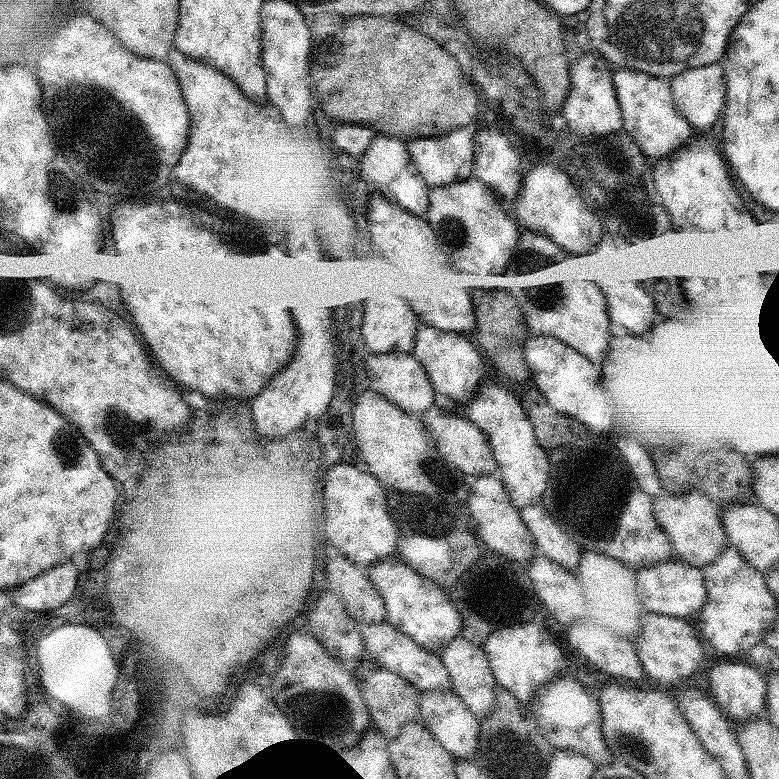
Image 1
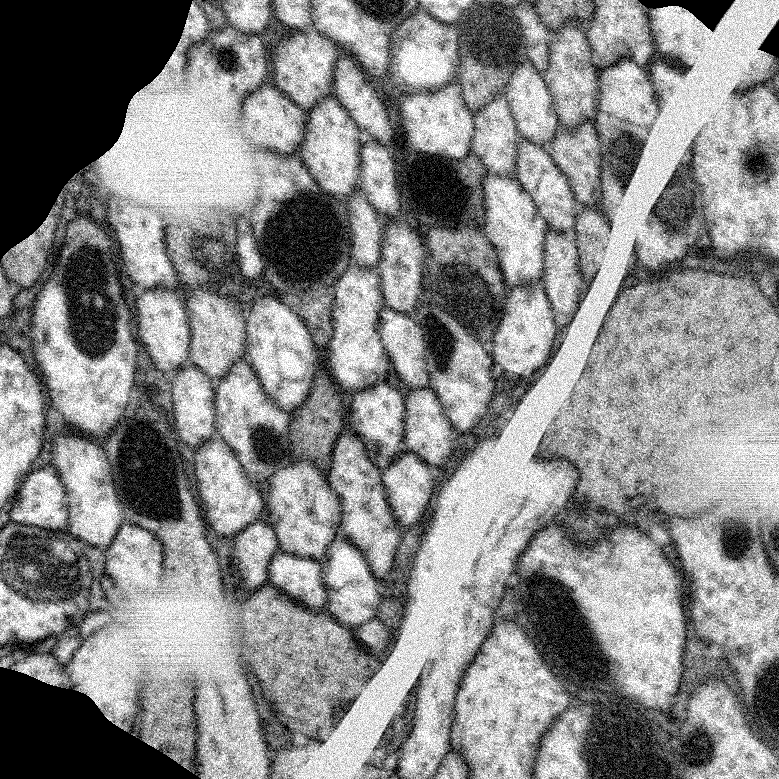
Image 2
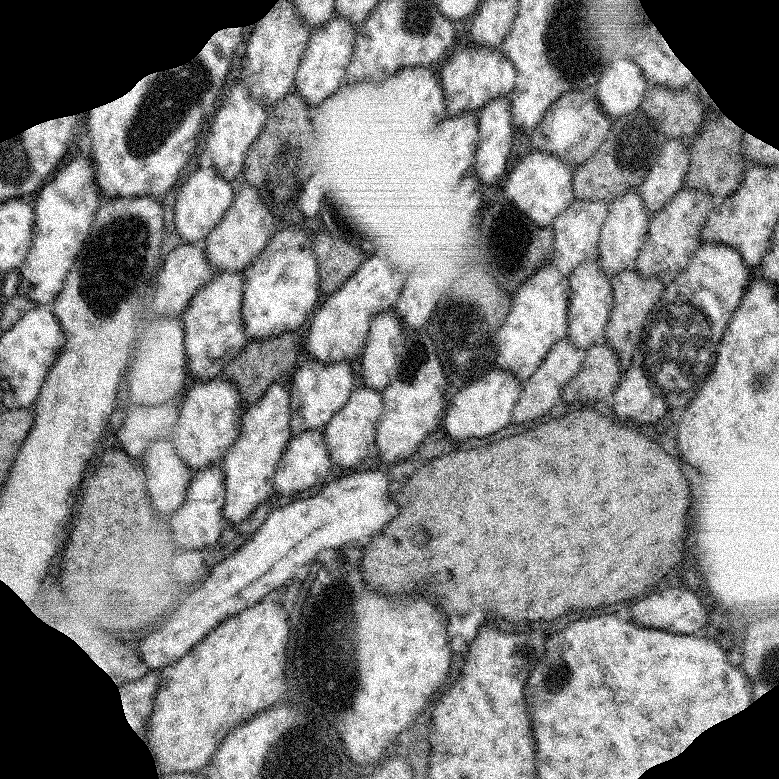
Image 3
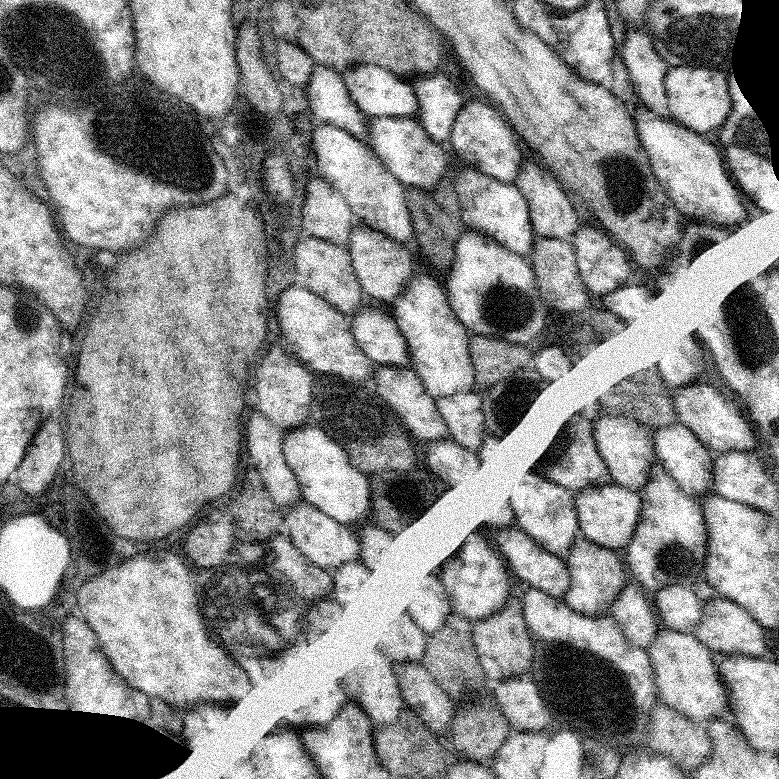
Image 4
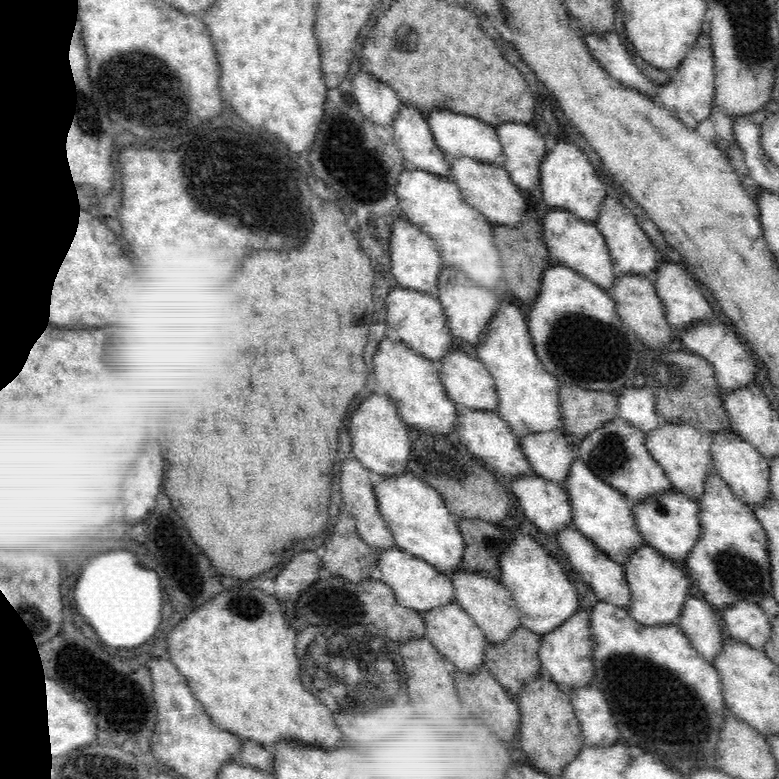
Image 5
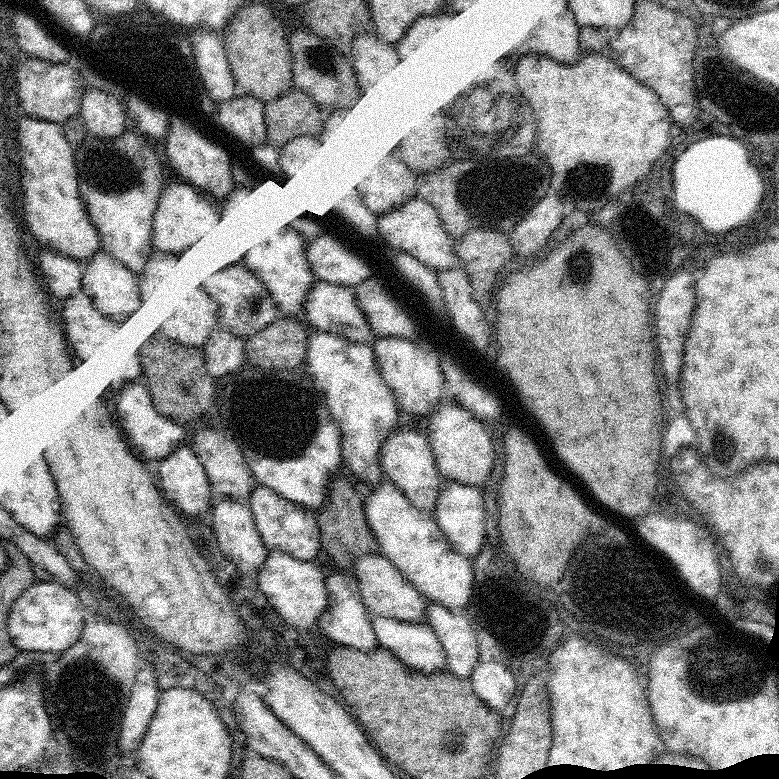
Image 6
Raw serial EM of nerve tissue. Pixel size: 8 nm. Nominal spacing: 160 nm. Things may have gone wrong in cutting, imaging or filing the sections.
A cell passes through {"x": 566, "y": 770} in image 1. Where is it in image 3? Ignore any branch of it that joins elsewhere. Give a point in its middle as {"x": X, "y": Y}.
{"x": 620, "y": 88}

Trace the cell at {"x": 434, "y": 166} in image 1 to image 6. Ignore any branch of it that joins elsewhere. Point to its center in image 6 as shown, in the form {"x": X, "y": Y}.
{"x": 417, "y": 645}

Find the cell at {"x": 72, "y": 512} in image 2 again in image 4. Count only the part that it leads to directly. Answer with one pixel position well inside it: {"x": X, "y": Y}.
{"x": 691, "y": 171}

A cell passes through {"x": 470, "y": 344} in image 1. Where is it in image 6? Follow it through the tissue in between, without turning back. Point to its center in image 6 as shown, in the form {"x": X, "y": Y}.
{"x": 408, "y": 462}

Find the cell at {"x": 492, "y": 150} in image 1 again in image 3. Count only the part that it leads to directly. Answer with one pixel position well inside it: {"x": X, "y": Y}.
{"x": 143, "y": 426}

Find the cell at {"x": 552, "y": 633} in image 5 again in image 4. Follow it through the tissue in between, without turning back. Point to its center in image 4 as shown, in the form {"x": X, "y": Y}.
{"x": 501, "y": 642}

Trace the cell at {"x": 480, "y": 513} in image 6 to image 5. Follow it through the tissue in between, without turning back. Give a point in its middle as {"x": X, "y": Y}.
{"x": 416, "y": 262}

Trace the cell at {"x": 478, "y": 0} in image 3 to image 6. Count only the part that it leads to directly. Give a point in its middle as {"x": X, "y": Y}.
{"x": 102, "y": 114}

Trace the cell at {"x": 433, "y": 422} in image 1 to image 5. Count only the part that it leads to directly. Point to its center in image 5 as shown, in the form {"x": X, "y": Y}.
{"x": 465, "y": 380}

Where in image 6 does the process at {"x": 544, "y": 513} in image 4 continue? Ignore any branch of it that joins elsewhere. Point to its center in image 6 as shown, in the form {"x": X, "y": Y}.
{"x": 273, "y": 252}

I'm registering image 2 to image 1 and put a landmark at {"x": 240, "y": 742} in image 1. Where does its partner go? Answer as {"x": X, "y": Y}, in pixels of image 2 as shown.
{"x": 747, "y": 175}

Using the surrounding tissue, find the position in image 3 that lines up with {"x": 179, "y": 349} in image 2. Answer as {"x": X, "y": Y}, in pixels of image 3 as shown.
{"x": 206, "y": 201}

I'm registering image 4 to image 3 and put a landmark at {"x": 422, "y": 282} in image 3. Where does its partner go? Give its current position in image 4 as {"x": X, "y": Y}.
{"x": 439, "y": 424}

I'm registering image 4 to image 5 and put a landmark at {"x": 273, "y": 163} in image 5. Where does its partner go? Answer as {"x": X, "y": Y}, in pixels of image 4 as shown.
{"x": 173, "y": 105}

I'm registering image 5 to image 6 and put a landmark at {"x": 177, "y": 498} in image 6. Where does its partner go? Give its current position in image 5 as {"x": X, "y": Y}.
{"x": 671, "y": 265}

